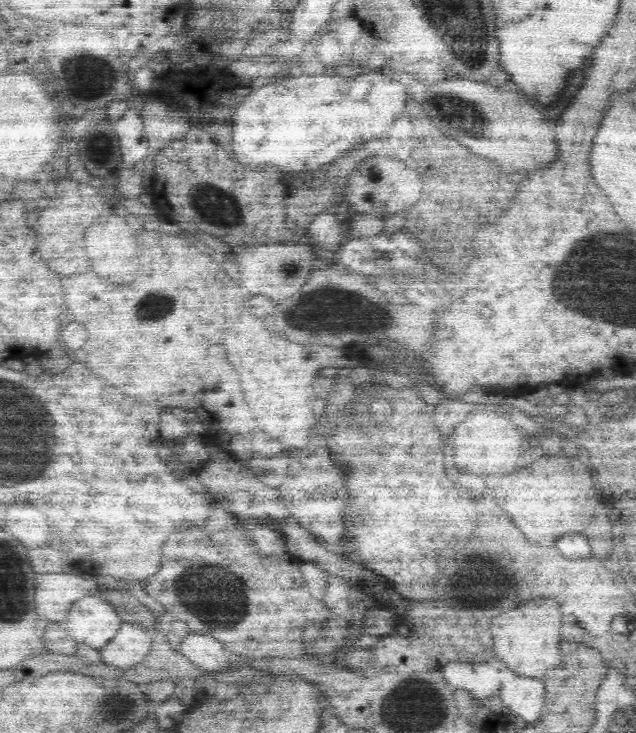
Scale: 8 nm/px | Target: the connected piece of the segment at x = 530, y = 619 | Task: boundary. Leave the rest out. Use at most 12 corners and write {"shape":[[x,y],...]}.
{"shape":[[531,600],[492,620],[494,658],[540,678],[562,662],[562,612]]}

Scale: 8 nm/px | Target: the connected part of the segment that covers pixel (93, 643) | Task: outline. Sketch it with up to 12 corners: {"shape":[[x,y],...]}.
{"shape":[[92,592],[74,603],[64,626],[101,651],[122,623]]}

